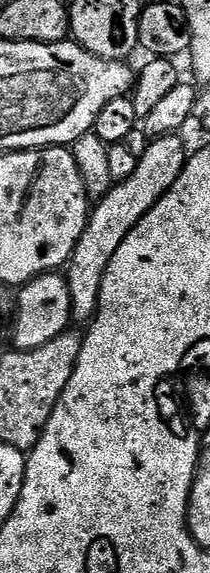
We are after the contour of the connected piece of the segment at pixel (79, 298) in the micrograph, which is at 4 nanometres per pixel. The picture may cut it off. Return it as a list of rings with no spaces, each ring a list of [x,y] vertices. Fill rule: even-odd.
[[[178,135],[151,138],[150,144],[138,155],[138,164],[136,169],[132,169],[132,177],[123,183],[113,184],[100,201],[93,204],[84,233],[64,268],[70,290],[70,314],[75,324],[89,324],[97,313],[104,273],[116,249],[120,249],[124,237],[128,237],[134,226],[170,192],[174,182],[183,178],[185,171],[182,170],[188,167],[188,151],[186,155],[180,140]]]

